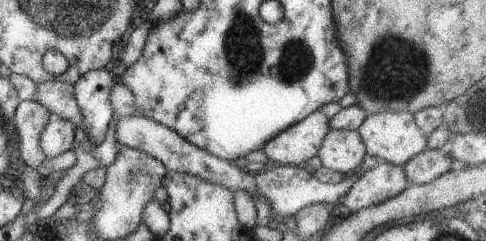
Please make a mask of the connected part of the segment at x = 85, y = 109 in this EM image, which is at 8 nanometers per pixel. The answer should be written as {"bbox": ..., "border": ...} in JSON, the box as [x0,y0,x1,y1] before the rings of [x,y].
{"bbox":[72,67,115,148],"border":[[[111,67],[88,71],[72,85],[76,102],[81,110],[85,125],[90,129],[88,134],[95,142],[95,148],[104,140],[108,124],[115,115],[111,103],[111,90],[114,85],[114,74],[111,72]]]}

